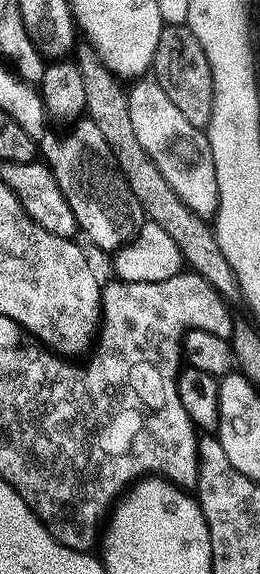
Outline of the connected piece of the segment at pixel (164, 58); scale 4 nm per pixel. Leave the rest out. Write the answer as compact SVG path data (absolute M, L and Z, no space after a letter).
M164 26L161 33L161 45L157 45L153 79L165 89L169 101L177 105L177 109L192 125L201 128L211 126L213 117L215 86L213 85L213 69L209 65L209 57L205 49L201 49L201 41L191 32L190 27Z

